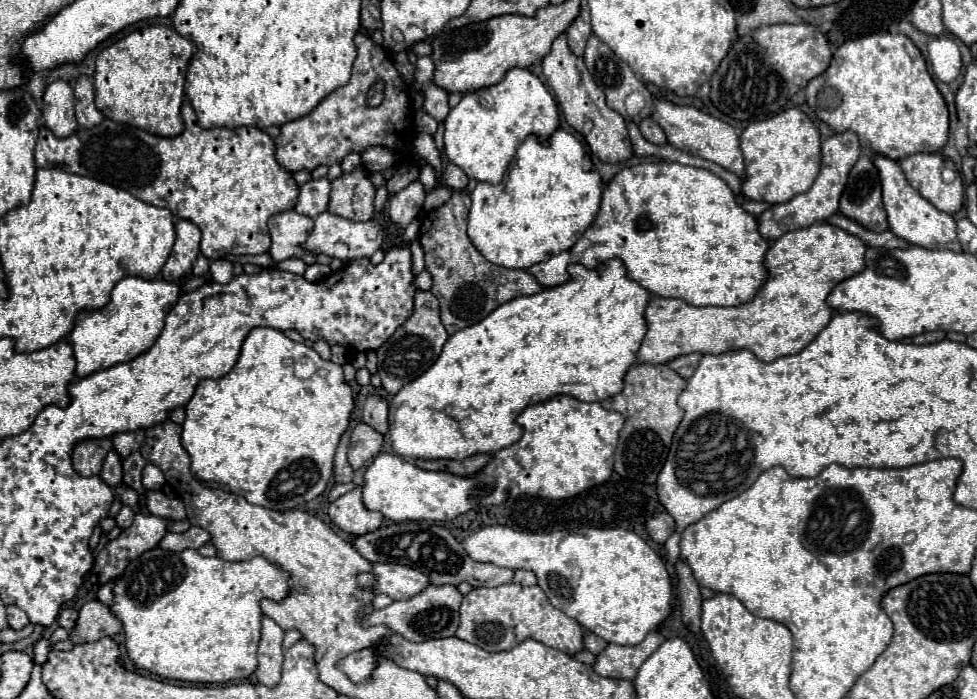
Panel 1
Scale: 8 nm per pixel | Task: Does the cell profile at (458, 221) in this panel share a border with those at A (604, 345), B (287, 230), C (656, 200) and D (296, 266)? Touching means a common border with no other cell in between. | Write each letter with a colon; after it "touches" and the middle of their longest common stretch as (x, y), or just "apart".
A: touches (496, 308)
B: apart
C: touches (536, 278)
D: apart

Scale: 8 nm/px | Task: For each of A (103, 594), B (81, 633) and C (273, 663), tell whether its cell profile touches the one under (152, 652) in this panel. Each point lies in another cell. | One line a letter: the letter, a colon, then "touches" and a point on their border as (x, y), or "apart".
A: touches (112, 593)
B: touches (116, 617)
C: touches (258, 645)

